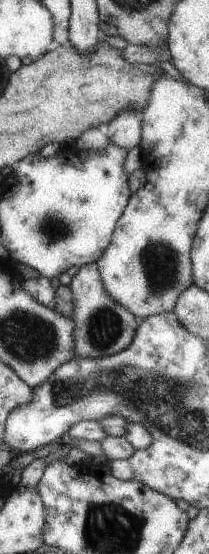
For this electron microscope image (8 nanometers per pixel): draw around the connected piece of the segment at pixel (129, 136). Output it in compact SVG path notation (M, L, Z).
M124 109L107 122L107 139L116 146L130 149L138 146L141 137L140 112Z

